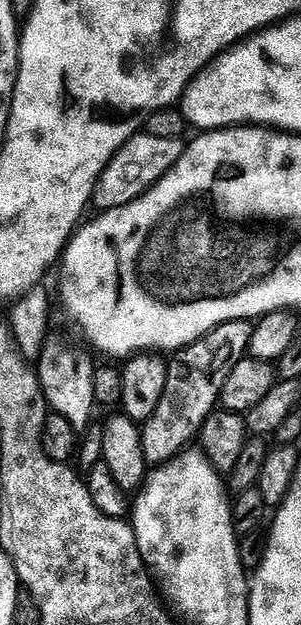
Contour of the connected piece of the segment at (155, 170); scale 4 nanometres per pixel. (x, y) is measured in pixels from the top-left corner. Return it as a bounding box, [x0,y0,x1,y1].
[93,132,185,211]

